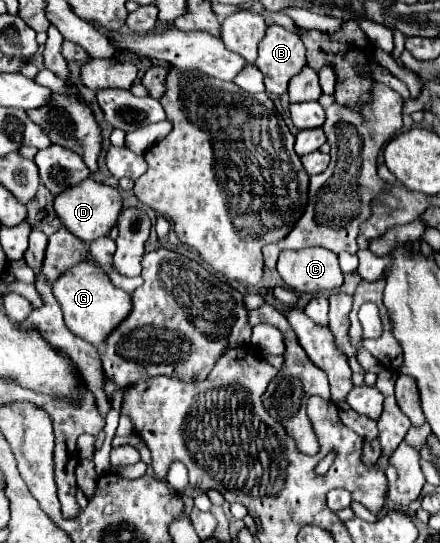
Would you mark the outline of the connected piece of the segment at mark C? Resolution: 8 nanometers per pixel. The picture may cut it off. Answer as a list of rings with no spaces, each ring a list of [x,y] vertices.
[[[302,248],[284,250],[278,258],[278,274],[284,284],[298,292],[318,292],[334,290],[342,284],[342,270],[338,256],[326,248]]]

